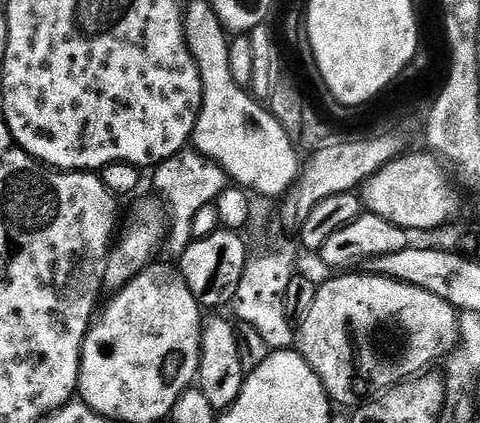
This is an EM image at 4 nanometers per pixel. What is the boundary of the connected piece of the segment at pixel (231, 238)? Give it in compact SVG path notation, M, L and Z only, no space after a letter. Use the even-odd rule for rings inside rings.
M220 229L204 239L192 239L185 253L177 261L179 271L185 277L185 285L189 285L189 293L198 301L200 308L223 307L232 302L237 293L237 285L241 285L241 277L245 273L245 265L249 258L244 236L237 231Z

